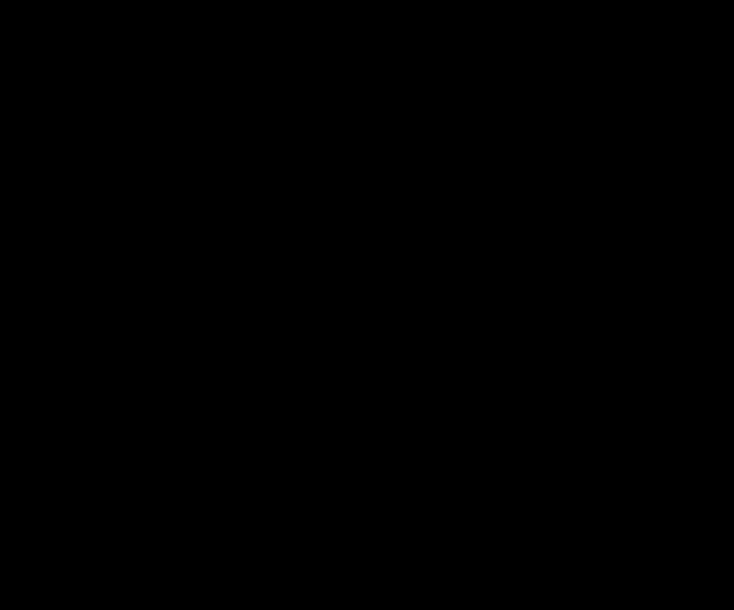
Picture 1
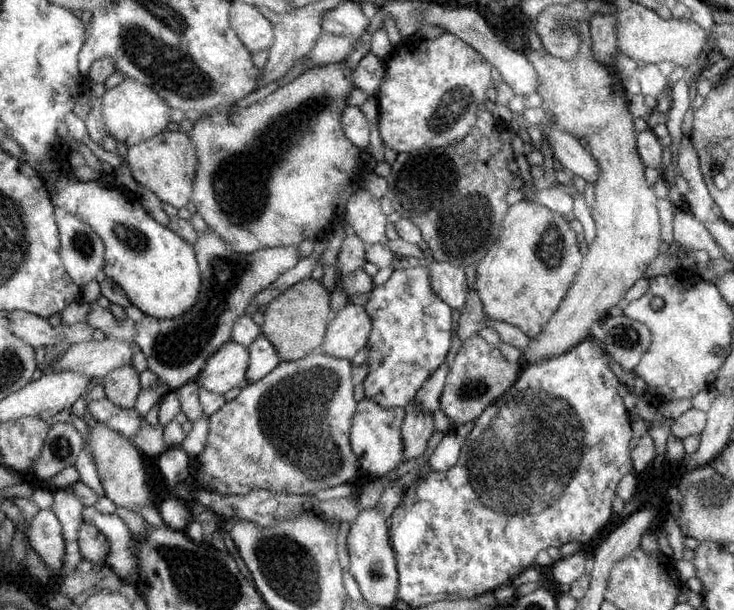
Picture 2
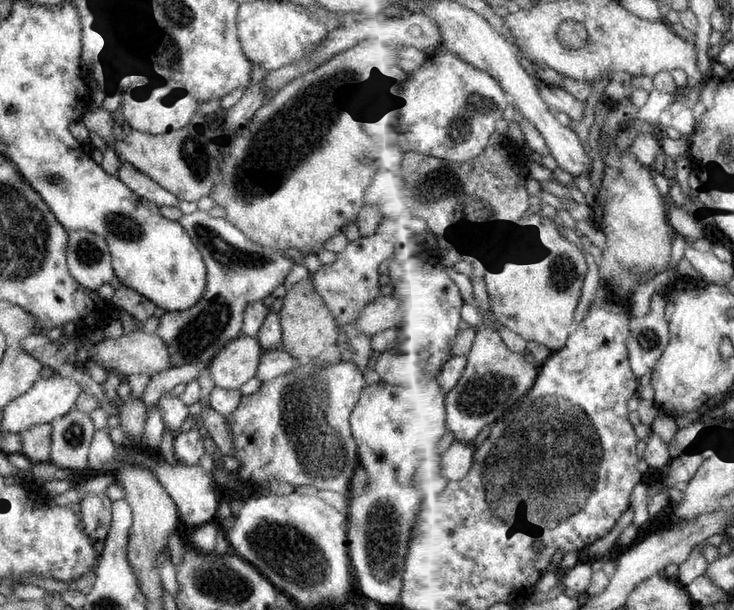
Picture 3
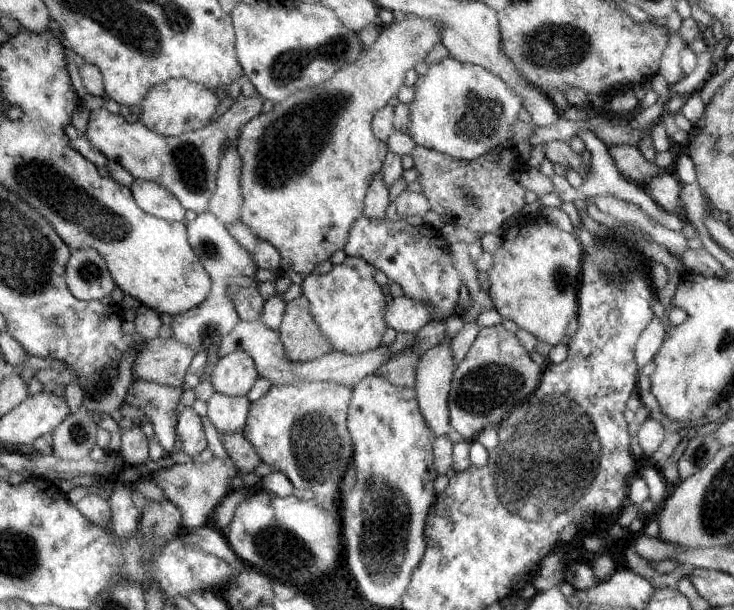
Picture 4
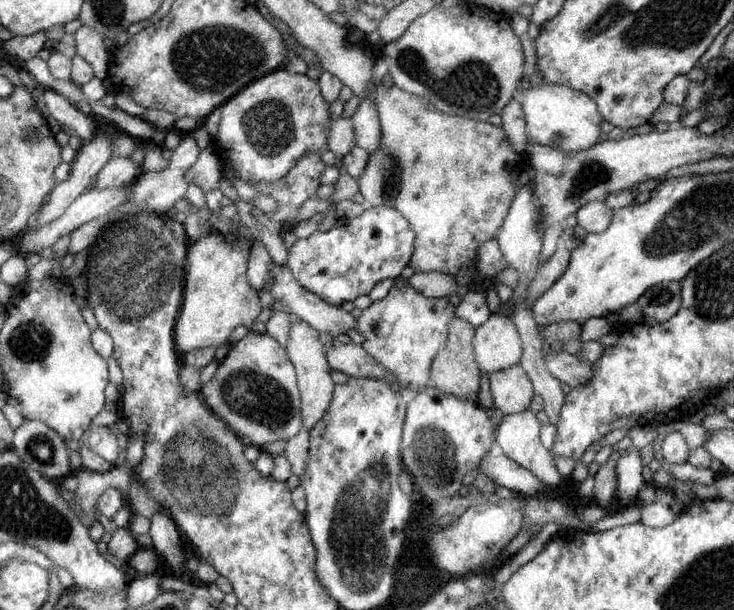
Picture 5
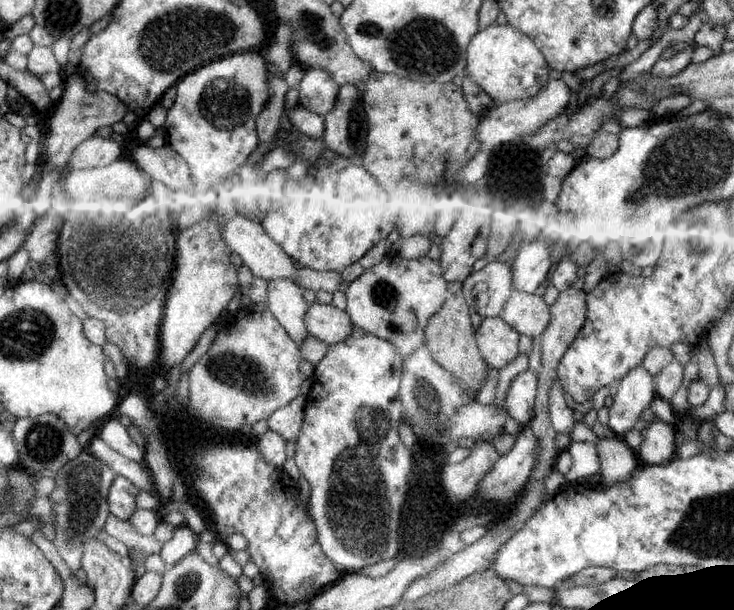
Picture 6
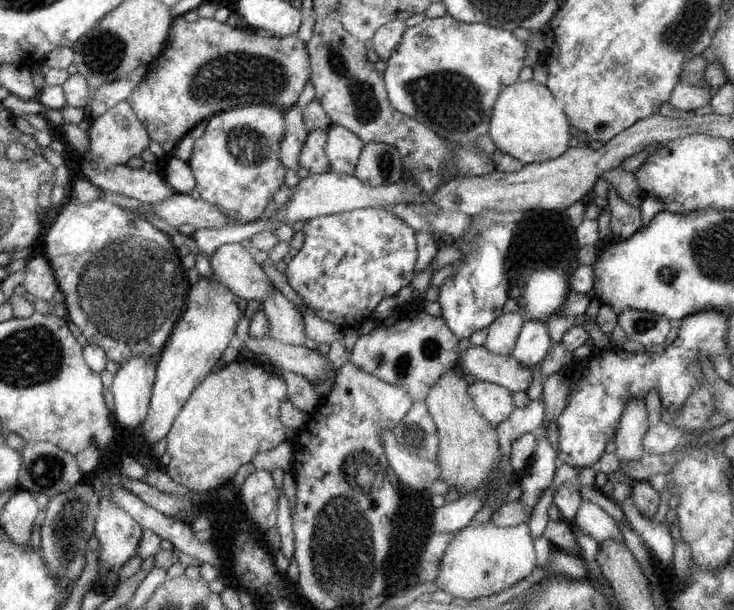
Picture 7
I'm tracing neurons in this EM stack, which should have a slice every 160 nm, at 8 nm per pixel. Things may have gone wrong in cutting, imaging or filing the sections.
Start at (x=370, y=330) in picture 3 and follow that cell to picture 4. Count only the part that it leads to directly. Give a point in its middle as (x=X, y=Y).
(x=401, y=315)

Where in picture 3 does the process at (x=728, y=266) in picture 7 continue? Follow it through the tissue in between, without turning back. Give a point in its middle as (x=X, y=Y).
(x=28, y=67)

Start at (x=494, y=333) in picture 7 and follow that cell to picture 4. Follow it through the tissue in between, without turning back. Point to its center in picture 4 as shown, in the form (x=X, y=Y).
(x=263, y=345)

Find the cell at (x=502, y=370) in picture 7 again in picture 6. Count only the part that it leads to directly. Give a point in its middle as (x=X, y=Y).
(x=529, y=314)

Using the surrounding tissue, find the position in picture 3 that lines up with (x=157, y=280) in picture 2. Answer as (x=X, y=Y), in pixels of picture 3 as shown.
(x=164, y=276)

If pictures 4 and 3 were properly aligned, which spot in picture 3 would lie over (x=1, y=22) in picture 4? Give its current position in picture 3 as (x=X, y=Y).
(x=0, y=15)

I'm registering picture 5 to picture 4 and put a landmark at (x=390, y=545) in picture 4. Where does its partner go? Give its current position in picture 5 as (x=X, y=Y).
(x=357, y=556)

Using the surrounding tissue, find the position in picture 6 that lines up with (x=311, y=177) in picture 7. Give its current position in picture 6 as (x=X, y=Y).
(x=280, y=129)

